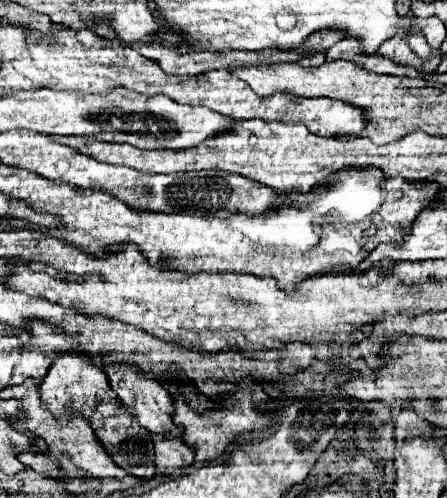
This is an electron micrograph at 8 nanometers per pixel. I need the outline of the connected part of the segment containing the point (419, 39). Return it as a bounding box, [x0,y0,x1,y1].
[409,35,431,57]

